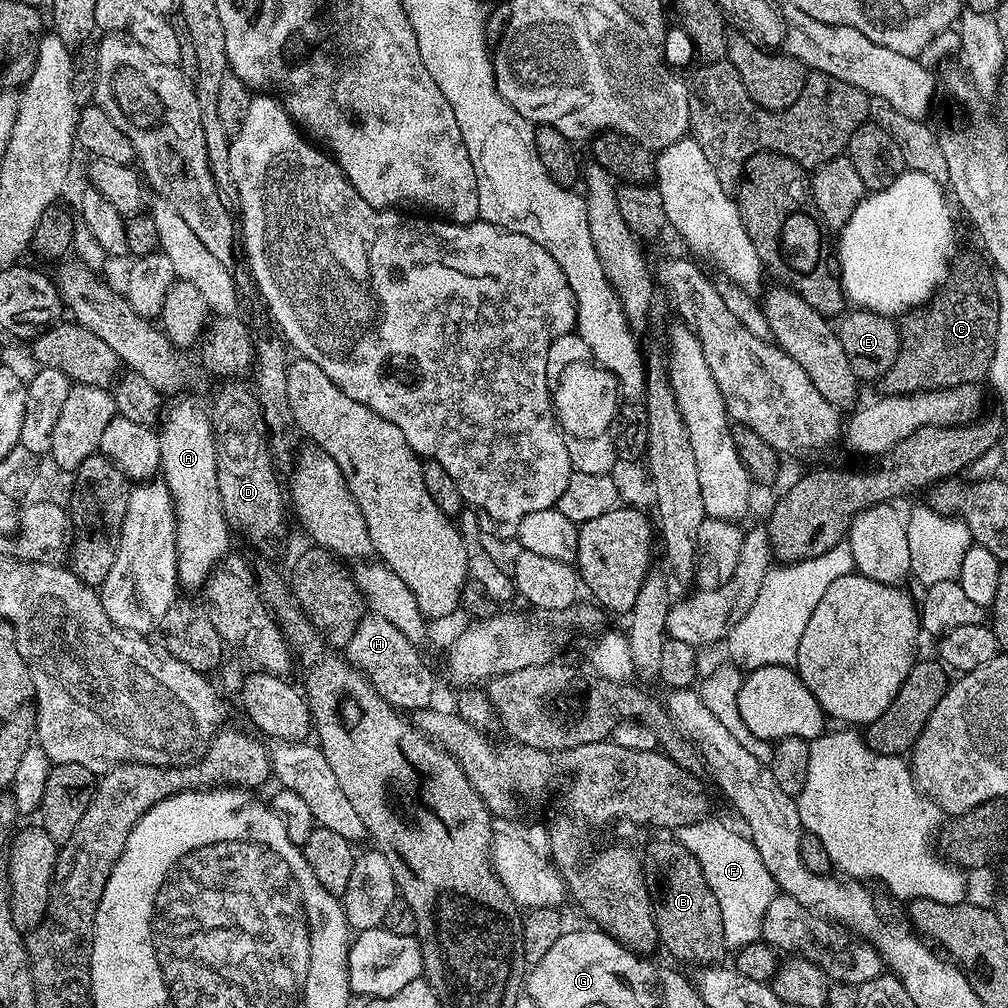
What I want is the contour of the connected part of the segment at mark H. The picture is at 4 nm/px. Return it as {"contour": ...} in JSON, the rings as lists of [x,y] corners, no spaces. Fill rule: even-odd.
{"contour":[[[365,614],[358,630],[354,630],[354,638],[350,638],[346,658],[368,677],[387,704],[411,714],[419,708],[433,707],[435,700],[432,699],[436,696],[436,680],[427,662],[420,657],[420,651],[417,645],[408,641],[406,634],[402,634],[402,630],[398,630],[398,626],[394,626],[394,622],[386,622],[386,618],[375,614]]]}

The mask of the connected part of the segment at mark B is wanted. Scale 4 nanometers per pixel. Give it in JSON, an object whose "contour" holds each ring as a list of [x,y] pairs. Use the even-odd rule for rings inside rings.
{"contour":[[[679,839],[652,840],[642,852],[644,881],[652,899],[652,913],[656,919],[659,943],[676,960],[689,960],[699,966],[712,966],[726,952],[722,930],[722,910],[702,866],[694,854]]]}

